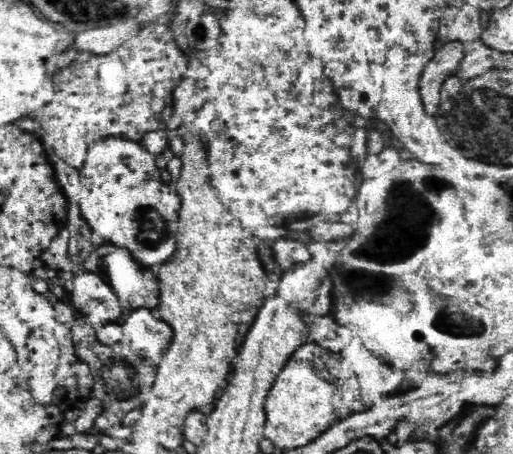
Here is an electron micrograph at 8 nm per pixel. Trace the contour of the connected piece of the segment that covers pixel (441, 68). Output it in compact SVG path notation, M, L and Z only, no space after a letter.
M457 41L445 43L423 69L419 89L421 89L423 107L429 115L435 115L439 111L441 85L449 75L455 73L461 59L463 59L463 45Z

